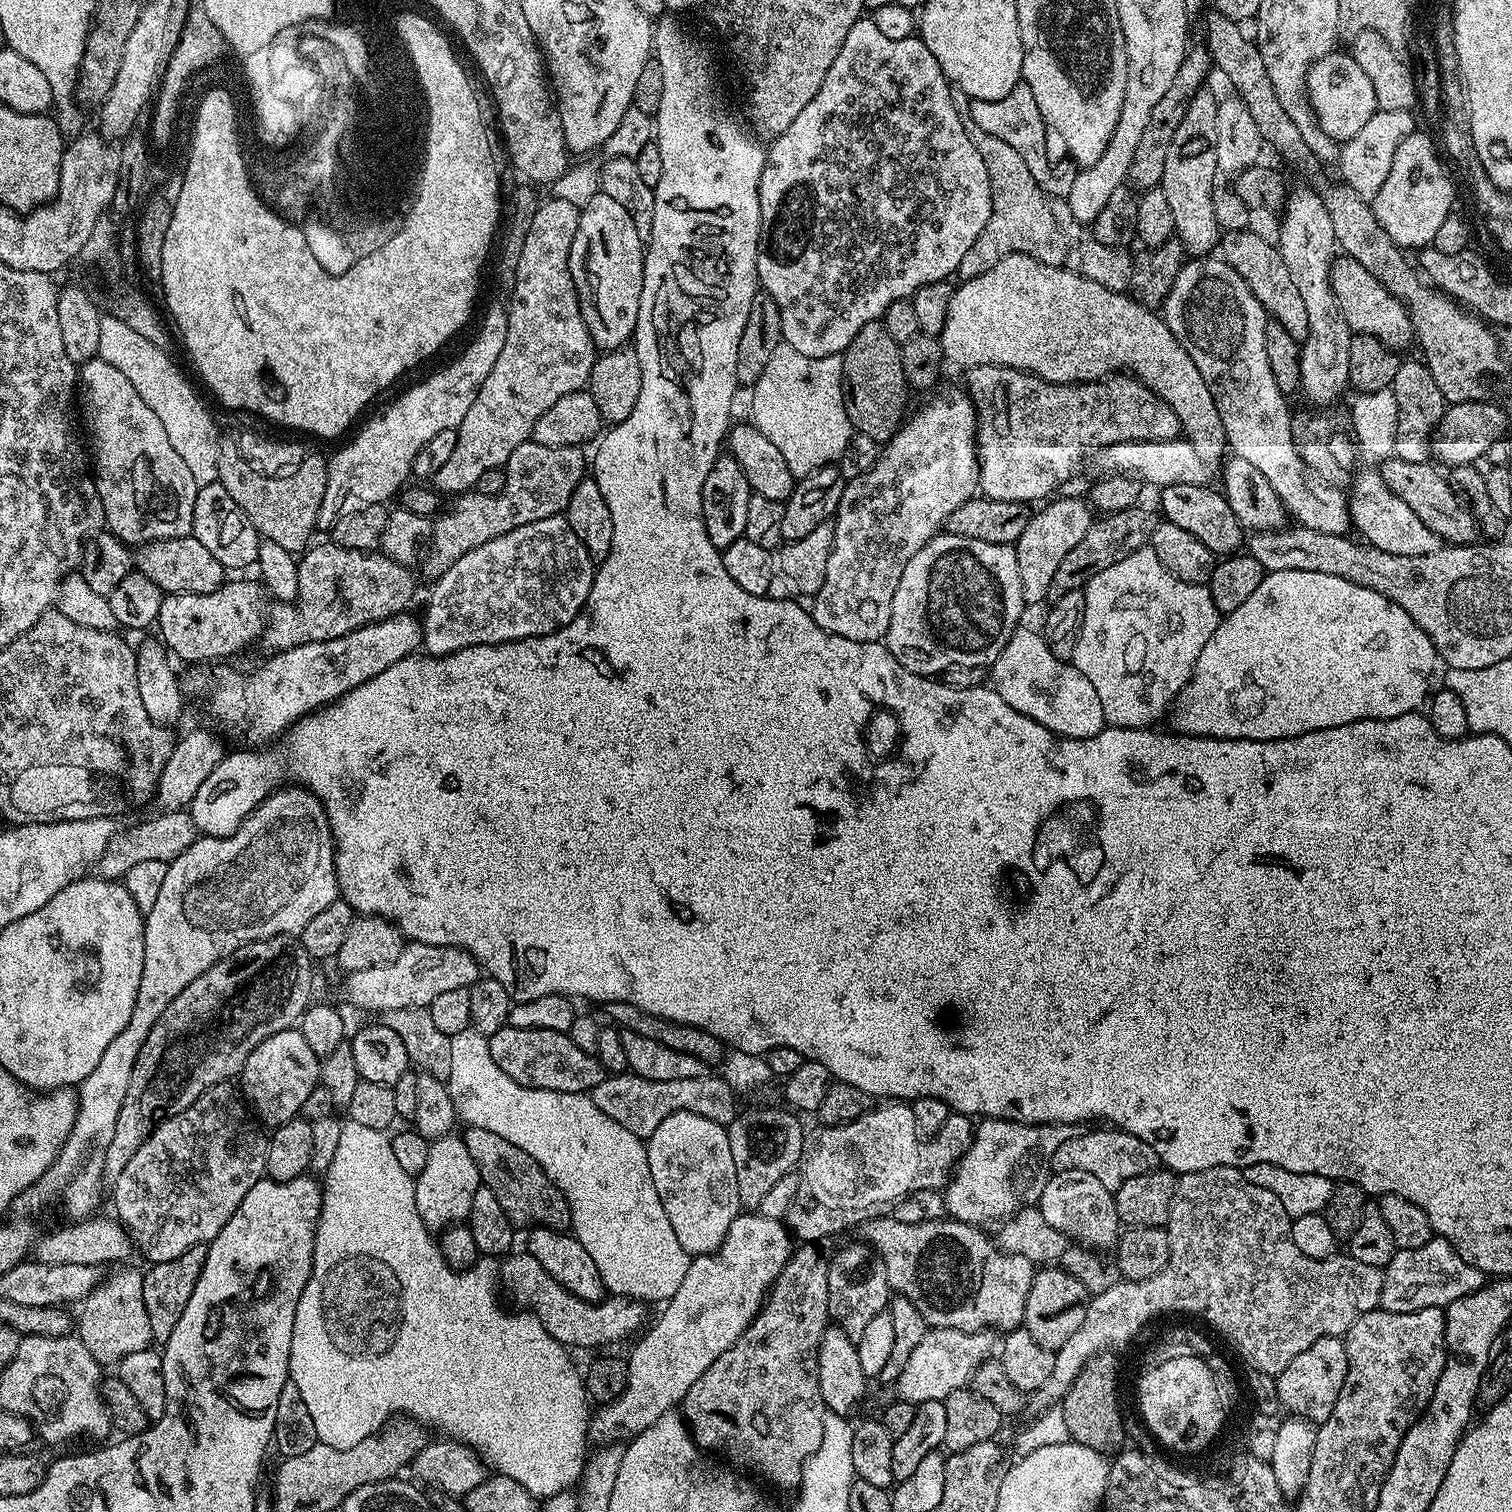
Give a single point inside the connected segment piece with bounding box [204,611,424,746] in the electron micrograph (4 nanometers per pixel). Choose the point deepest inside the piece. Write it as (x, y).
(261, 707)

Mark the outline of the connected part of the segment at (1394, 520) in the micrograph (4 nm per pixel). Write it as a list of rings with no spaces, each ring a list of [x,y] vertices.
[[[1379,471],[1364,472],[1357,480],[1355,477],[1351,481],[1348,506],[1352,511],[1355,531],[1360,531],[1364,535],[1361,537],[1376,548],[1387,549],[1390,554],[1399,556],[1417,556],[1441,547],[1440,537],[1434,535],[1430,526],[1426,526],[1426,522],[1422,522],[1422,518],[1418,518],[1418,514],[1414,514],[1406,502],[1402,502],[1402,498],[1389,490]]]

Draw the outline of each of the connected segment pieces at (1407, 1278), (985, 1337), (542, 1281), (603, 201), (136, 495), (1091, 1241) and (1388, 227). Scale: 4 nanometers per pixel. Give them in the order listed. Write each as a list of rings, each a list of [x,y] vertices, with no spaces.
[[[1434,1238],[1418,1250],[1398,1250],[1383,1267],[1382,1298],[1380,1308],[1386,1312],[1417,1312],[1427,1308],[1445,1309],[1483,1288],[1485,1273],[1478,1271],[1452,1249],[1449,1240]]]
[[[932,1328],[926,1338],[922,1338],[914,1354],[910,1354],[910,1362],[906,1362],[902,1374],[894,1381],[895,1395],[901,1400],[918,1405],[931,1400],[944,1401],[954,1390],[969,1387],[978,1366],[987,1364],[997,1347],[998,1340],[992,1336],[995,1335],[988,1330],[963,1332],[949,1328]]]
[[[516,1250],[503,1257],[498,1268],[498,1280],[503,1291],[505,1288],[520,1303],[517,1305],[521,1309],[536,1316],[540,1327],[546,1329],[556,1343],[565,1345],[572,1350],[575,1348],[600,1348],[603,1344],[616,1344],[619,1340],[626,1339],[627,1336],[635,1337],[645,1327],[645,1301],[623,1294],[612,1297],[609,1295],[607,1298],[601,1298],[595,1302],[578,1298],[574,1294],[570,1294],[570,1290],[566,1290],[558,1282],[554,1282],[554,1278],[550,1278],[550,1274],[546,1274],[546,1270],[542,1270],[538,1258],[531,1256],[527,1250],[520,1250],[520,1252]]]
[[[599,191],[580,209],[578,230],[574,234],[574,242],[570,242],[570,274],[574,278],[586,330],[590,330],[590,338],[597,349],[612,352],[616,348],[625,347],[636,335],[645,251],[645,241],[638,238],[638,229],[634,227],[630,214],[626,214],[626,210],[615,198],[610,198],[610,194]]]
[[[99,358],[83,361],[78,368],[78,412],[90,445],[90,468],[102,502],[107,531],[129,546],[150,544],[153,540],[177,540],[189,535],[197,490],[194,477],[174,450],[157,414],[142,402],[141,395],[125,374]]]
[[[1086,1170],[1053,1171],[1042,1190],[1038,1207],[1042,1218],[1046,1218],[1054,1230],[1062,1230],[1069,1241],[1093,1250],[1111,1249],[1122,1231],[1113,1189],[1102,1186],[1102,1182],[1098,1182],[1094,1174],[1086,1174]]]
[[[1413,130],[1398,146],[1390,174],[1386,174],[1382,190],[1378,190],[1370,203],[1379,225],[1382,230],[1386,230],[1386,234],[1390,234],[1393,242],[1405,250],[1419,250],[1431,245],[1442,222],[1453,215],[1452,199],[1455,196],[1452,180],[1443,162],[1436,157],[1436,148],[1431,138],[1420,130]]]

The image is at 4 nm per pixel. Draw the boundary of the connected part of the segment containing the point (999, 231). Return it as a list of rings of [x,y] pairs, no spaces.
[[[972,130],[970,142],[974,142],[978,154],[982,154],[982,162],[986,162],[986,170],[990,174],[992,213],[982,234],[978,234],[978,242],[966,250],[966,258],[962,258],[960,263],[959,279],[966,281],[978,274],[986,274],[990,266],[1015,252],[1044,264],[1063,265],[1082,236],[1082,225],[1076,221],[1074,214],[1070,214],[1067,199],[1051,196],[1042,190],[1042,186],[1034,182],[1034,174],[1030,174],[1026,162],[1022,162],[1022,154],[1018,154],[1014,146],[1002,142],[1002,138]]]

